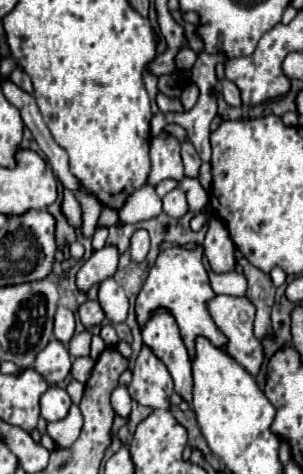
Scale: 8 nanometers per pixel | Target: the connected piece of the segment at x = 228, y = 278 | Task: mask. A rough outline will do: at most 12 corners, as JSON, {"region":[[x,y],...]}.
{"region":[[210,272],[216,294],[244,296],[246,278],[238,272],[226,276]]}

